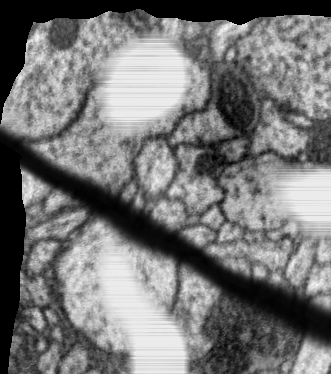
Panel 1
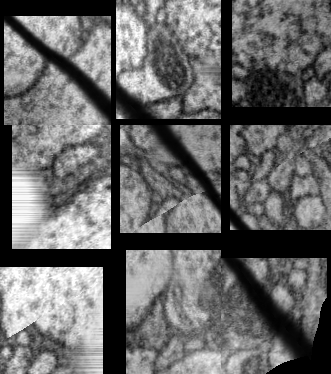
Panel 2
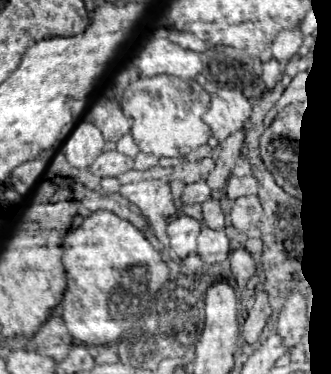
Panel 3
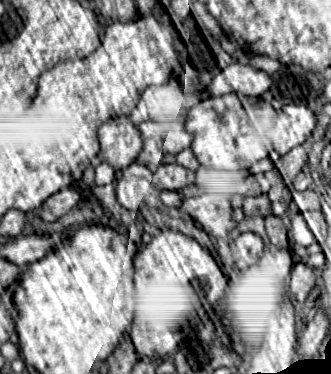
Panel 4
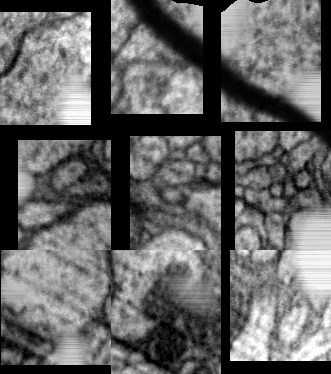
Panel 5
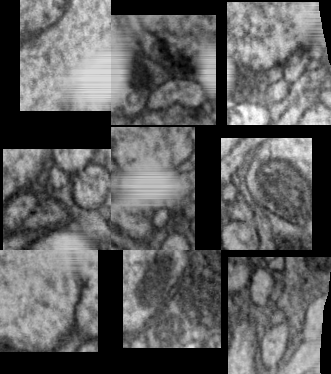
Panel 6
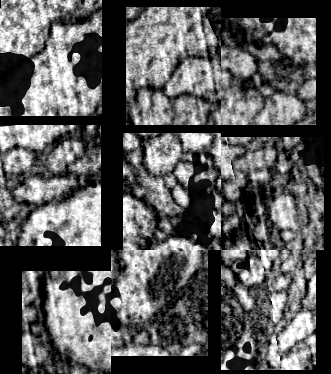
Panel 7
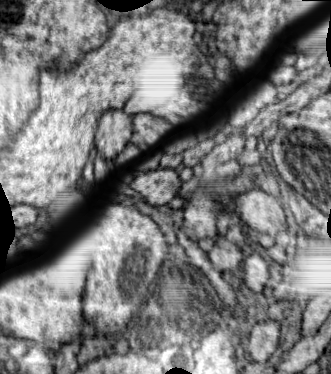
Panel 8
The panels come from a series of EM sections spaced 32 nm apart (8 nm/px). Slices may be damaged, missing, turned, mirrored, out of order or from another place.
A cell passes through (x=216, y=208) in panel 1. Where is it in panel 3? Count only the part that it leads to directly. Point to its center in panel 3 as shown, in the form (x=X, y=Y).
(x=126, y=145)

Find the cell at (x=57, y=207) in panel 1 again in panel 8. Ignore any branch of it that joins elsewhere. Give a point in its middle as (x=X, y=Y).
(x=23, y=215)

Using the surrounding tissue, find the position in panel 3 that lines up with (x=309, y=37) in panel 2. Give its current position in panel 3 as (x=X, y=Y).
(x=264, y=15)

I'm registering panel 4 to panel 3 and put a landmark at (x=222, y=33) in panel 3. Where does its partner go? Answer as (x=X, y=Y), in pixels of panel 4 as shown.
(x=292, y=53)

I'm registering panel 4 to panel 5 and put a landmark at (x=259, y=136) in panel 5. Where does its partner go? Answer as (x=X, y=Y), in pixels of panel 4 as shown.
(x=252, y=144)

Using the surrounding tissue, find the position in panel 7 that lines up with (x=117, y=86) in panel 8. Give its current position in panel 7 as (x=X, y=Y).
(x=154, y=63)

